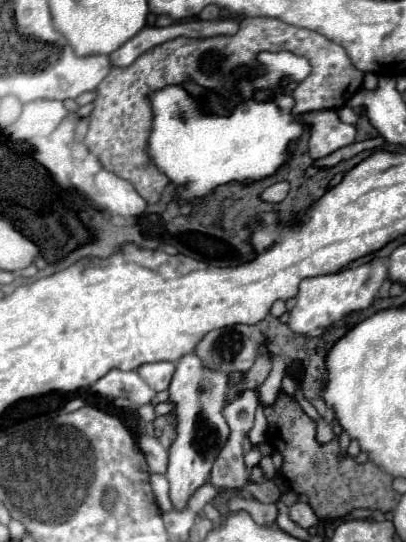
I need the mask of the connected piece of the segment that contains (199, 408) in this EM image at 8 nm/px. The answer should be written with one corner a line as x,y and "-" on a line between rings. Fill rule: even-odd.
195,353
185,355
175,369
173,381
169,385
169,401
175,403
175,419
177,419
177,439
169,449
169,469
167,481
171,485
171,501
173,507
183,511
191,495
207,483
211,465
217,457
217,451
225,445
229,437
229,427
221,415
225,407
229,375
211,371
201,365
201,359

